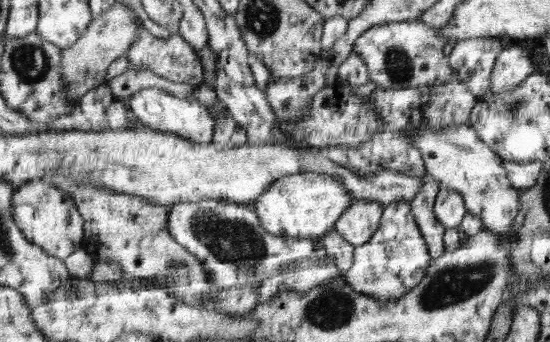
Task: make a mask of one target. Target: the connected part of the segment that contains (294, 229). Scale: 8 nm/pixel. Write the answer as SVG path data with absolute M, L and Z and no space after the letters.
M303 171L303 173L297 175L287 175L279 178L251 207L254 208L255 214L259 216L262 226L273 235L320 240L325 234L334 229L337 221L346 213L354 200L345 184L339 182L335 175Z

